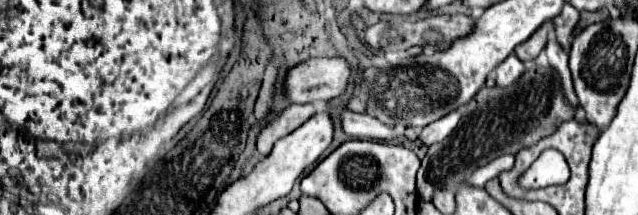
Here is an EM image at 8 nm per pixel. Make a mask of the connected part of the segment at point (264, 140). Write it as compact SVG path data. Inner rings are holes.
M289 104L281 114L277 114L259 134L257 134L257 152L267 156L269 150L273 148L273 144L291 134L293 130L297 130L297 126L301 126L303 122L307 122L311 116L315 114L315 106L313 104Z

